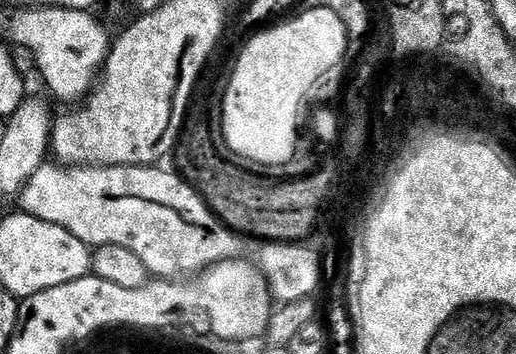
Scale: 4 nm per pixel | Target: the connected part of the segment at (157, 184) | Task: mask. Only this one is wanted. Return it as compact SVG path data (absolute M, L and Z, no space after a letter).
M44 164L36 168L33 176L17 195L17 201L20 202L22 213L33 216L37 220L45 220L49 224L57 224L61 228L65 228L65 232L69 232L73 236L77 236L77 240L81 240L85 245L98 248L101 246L120 246L121 248L129 248L129 252L133 252L137 256L137 260L141 260L145 264L145 268L152 275L158 276L160 279L174 279L176 276L198 276L217 265L218 262L226 262L234 259L235 254L239 250L240 239L235 231L227 229L226 225L220 219L215 217L214 210L208 208L203 197L199 195L199 191L195 189L190 181L182 182L175 174L170 174L167 170L155 170L154 165L150 166L68 166L66 164Z

